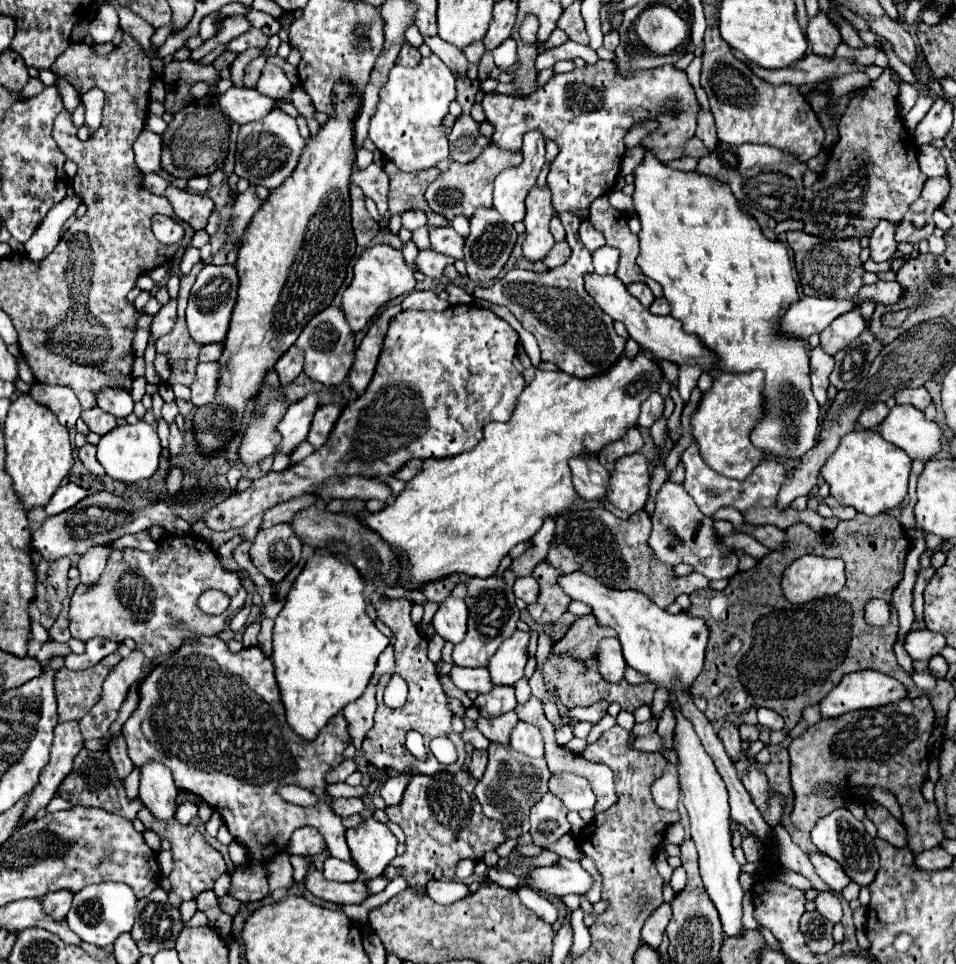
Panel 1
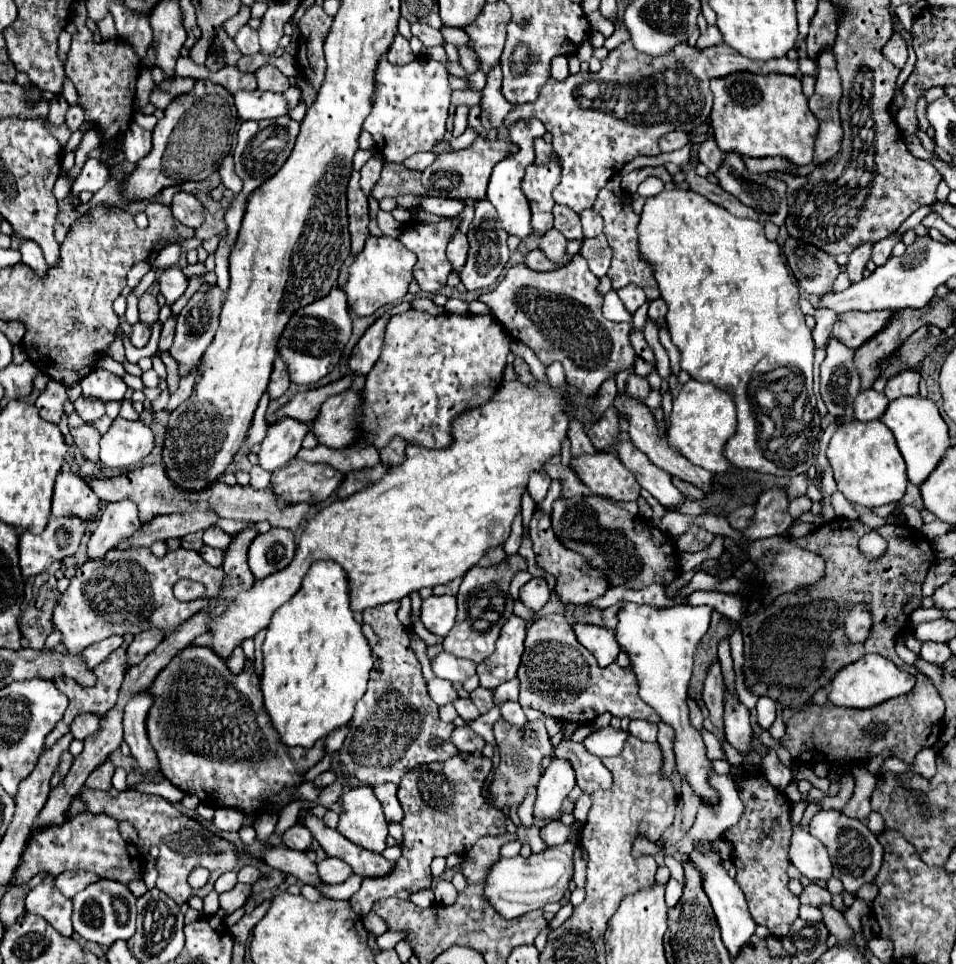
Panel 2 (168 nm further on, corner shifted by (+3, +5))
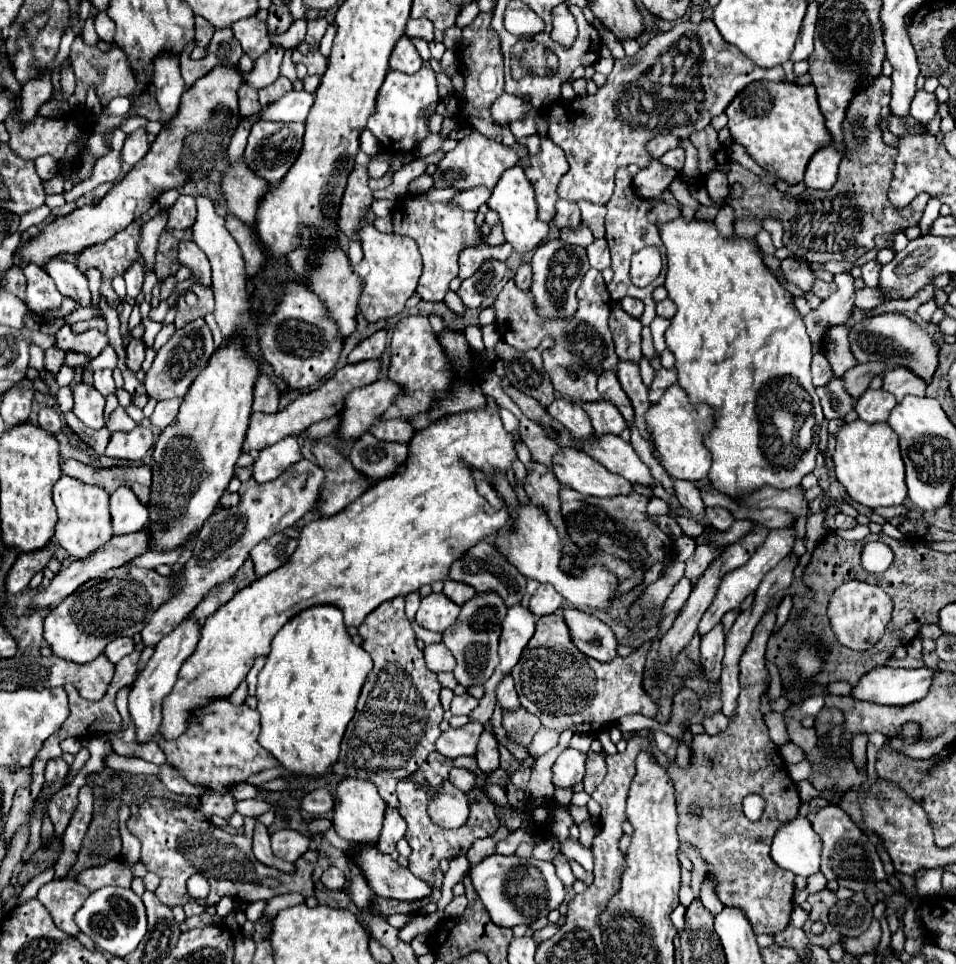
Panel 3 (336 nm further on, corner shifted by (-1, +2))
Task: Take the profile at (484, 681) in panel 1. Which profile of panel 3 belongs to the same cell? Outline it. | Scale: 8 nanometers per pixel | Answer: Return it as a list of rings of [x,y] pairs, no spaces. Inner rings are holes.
[[[442,644],[426,646],[424,648],[424,658],[426,658],[428,668],[432,672],[436,672],[436,674],[440,674],[440,672],[454,672],[456,660],[450,654],[450,650],[446,650],[446,646],[442,646]]]

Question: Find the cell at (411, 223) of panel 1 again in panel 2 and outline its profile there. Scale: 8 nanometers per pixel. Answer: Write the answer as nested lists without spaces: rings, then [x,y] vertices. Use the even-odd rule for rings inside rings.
[[[424,197],[420,203],[422,209],[440,215],[440,217],[456,217],[464,209],[464,201],[460,199],[438,199],[438,197]]]

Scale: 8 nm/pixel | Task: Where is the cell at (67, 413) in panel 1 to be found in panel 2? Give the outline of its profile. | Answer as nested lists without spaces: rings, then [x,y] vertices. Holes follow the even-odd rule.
[[[48,381],[46,389],[36,399],[36,409],[38,409],[38,413],[40,413],[42,419],[46,419],[50,423],[58,423],[60,417],[64,415],[64,407],[62,407],[64,401],[66,401],[64,385]]]

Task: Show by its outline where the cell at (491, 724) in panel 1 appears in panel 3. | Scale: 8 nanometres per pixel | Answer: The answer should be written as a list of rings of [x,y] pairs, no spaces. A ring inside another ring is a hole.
[[[464,694],[464,696],[454,696],[452,700],[452,714],[470,714],[474,708],[478,706],[478,700],[472,698],[470,694]]]

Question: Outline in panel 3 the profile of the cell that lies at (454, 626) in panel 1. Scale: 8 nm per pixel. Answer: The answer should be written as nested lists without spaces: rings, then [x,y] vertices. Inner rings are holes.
[[[430,594],[420,600],[416,622],[430,632],[446,632],[458,618],[460,606],[444,594]]]

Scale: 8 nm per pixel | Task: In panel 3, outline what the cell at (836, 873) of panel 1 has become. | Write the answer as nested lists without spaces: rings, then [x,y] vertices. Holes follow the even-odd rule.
[[[794,818],[776,832],[772,842],[774,862],[804,878],[820,872],[820,854],[822,840],[812,830],[808,818]]]

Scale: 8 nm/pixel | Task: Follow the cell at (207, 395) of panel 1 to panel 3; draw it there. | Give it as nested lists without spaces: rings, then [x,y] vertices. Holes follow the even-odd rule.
[[[172,398],[172,400],[160,400],[156,404],[156,410],[154,410],[154,416],[150,418],[150,422],[158,428],[166,428],[170,422],[174,422],[174,418],[178,416],[178,410],[180,410],[180,404],[182,404],[182,398]]]

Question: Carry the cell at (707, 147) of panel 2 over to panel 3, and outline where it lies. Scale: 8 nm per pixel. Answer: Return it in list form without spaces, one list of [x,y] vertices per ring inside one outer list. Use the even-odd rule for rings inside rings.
[[[714,170],[714,172],[706,174],[706,182],[704,182],[704,186],[706,186],[708,194],[710,194],[716,202],[724,200],[726,194],[728,194],[728,180],[726,180],[726,174],[724,174],[724,172]]]

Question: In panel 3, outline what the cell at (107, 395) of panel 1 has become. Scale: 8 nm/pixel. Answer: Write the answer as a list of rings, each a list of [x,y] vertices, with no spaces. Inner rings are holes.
[[[96,370],[94,372],[94,388],[104,396],[114,394],[116,384],[114,384],[114,378],[112,378],[112,370]]]

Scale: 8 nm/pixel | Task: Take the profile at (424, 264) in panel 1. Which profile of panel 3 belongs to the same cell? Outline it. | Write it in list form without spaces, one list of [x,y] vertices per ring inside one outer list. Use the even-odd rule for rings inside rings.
[[[404,196],[402,200],[396,202],[392,222],[394,222],[394,232],[400,236],[408,236],[416,240],[418,250],[424,258],[424,272],[420,276],[416,292],[422,296],[422,300],[444,300],[446,292],[450,290],[452,278],[458,276],[458,254],[462,246],[478,244],[480,230],[474,224],[476,212],[466,212],[466,210],[454,210],[446,202],[444,204],[430,204],[422,196]]]

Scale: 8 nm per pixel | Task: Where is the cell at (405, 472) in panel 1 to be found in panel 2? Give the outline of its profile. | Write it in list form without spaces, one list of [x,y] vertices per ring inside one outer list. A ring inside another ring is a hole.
[[[392,439],[386,447],[382,447],[380,461],[386,463],[388,467],[402,463],[404,461],[404,447],[406,447],[404,439]]]

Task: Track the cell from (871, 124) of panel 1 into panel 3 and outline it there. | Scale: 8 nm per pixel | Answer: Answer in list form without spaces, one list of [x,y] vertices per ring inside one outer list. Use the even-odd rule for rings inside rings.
[[[878,76],[870,84],[858,86],[842,122],[846,154],[840,162],[838,180],[830,190],[806,188],[800,196],[788,196],[776,186],[766,184],[760,176],[746,170],[736,160],[728,162],[728,184],[740,182],[744,186],[742,198],[730,198],[728,204],[734,208],[734,218],[758,216],[778,216],[784,224],[784,246],[796,254],[804,256],[810,264],[830,262],[830,260],[858,260],[862,254],[872,250],[874,238],[888,238],[894,230],[906,230],[916,226],[922,218],[930,194],[918,194],[908,206],[894,208],[888,200],[890,180],[896,166],[898,148],[888,146],[882,140],[882,130],[878,126],[882,106],[890,104],[890,78]]]

